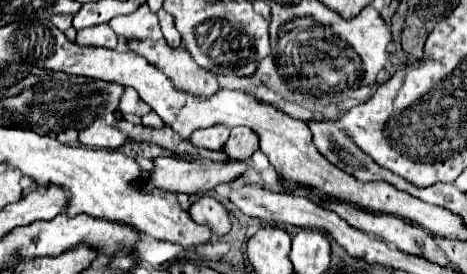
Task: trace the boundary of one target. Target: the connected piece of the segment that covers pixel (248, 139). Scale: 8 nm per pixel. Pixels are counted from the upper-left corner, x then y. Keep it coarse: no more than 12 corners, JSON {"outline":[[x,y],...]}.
{"outline":[[234,127],[224,153],[248,161],[258,137],[248,127]]}

